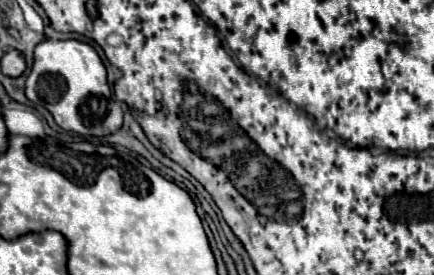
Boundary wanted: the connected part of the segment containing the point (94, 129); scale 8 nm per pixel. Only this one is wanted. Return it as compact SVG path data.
M44 40L34 50L34 64L32 72L26 80L26 96L30 102L44 106L56 120L56 124L68 132L76 132L82 136L108 136L122 128L122 108L120 102L114 100L108 80L106 80L106 68L96 54L96 50L78 40Z

